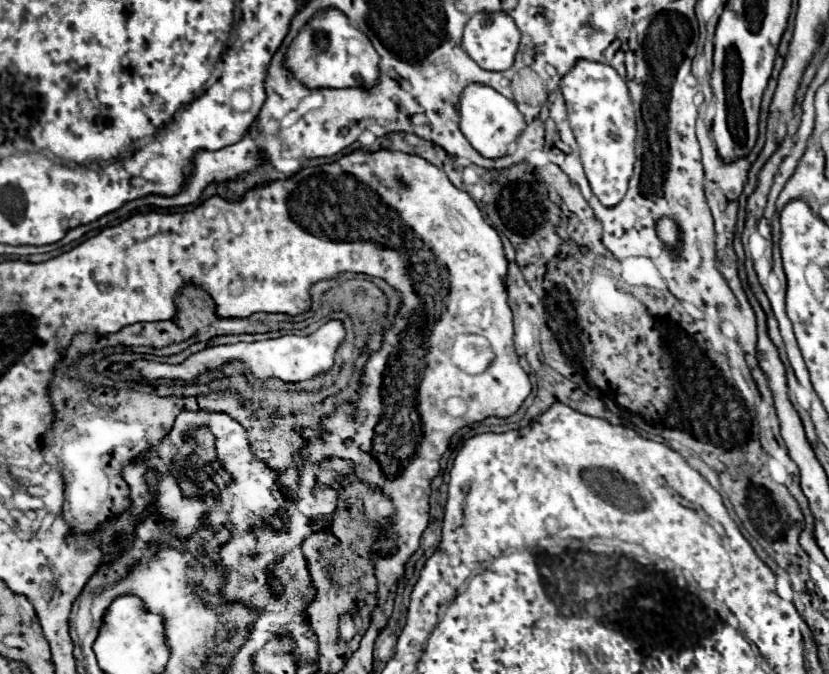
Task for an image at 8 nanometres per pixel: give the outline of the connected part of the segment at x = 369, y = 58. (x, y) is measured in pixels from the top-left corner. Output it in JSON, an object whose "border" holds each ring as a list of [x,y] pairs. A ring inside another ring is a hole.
{"border":[[[335,7],[319,11],[291,41],[283,67],[309,89],[323,87],[371,87],[379,79],[379,55],[363,31],[351,25]]]}

